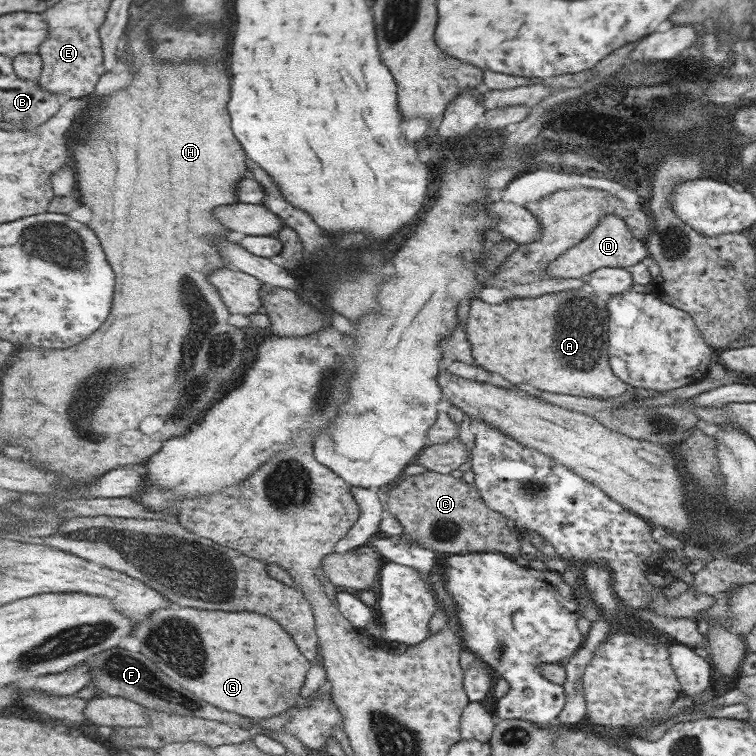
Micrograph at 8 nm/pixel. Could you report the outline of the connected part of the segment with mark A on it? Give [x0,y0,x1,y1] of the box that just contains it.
[465,290,629,398]

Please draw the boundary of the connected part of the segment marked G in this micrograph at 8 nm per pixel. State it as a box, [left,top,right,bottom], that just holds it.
[135,606,309,719]

